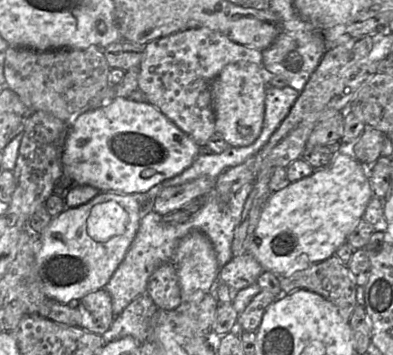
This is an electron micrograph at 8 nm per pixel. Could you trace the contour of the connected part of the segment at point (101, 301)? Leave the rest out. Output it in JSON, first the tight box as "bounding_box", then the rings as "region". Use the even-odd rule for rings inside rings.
{"bounding_box":[75,288,114,335],"region":[[[105,288],[92,291],[75,303],[79,311],[78,327],[99,335],[110,328],[114,313],[111,296]]]}

